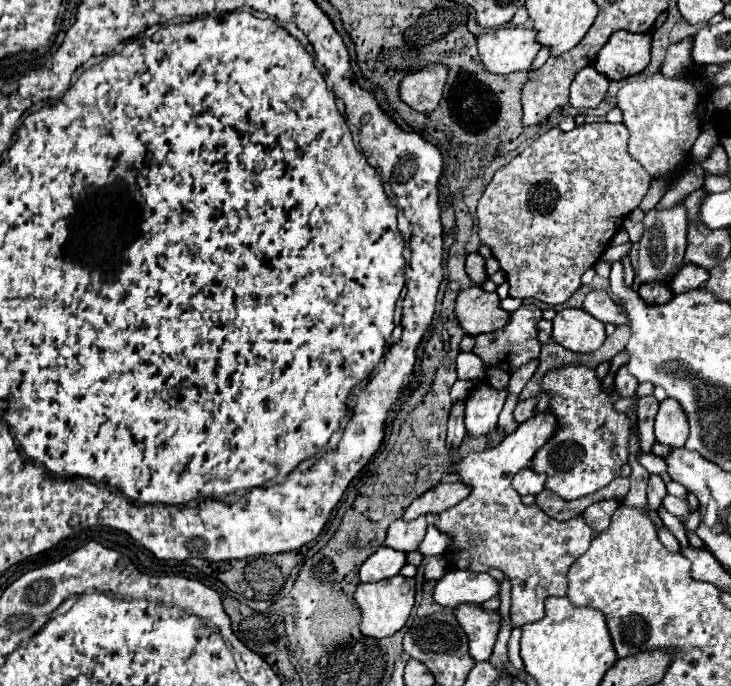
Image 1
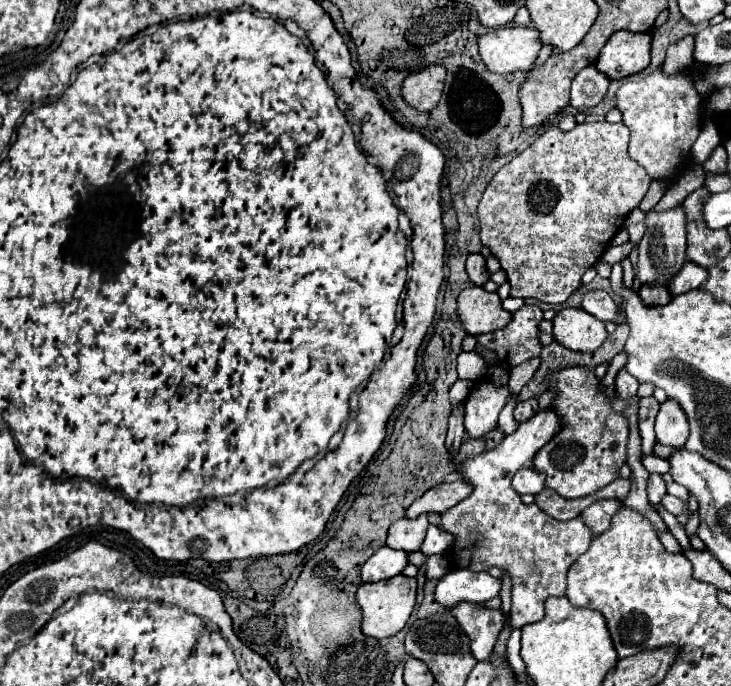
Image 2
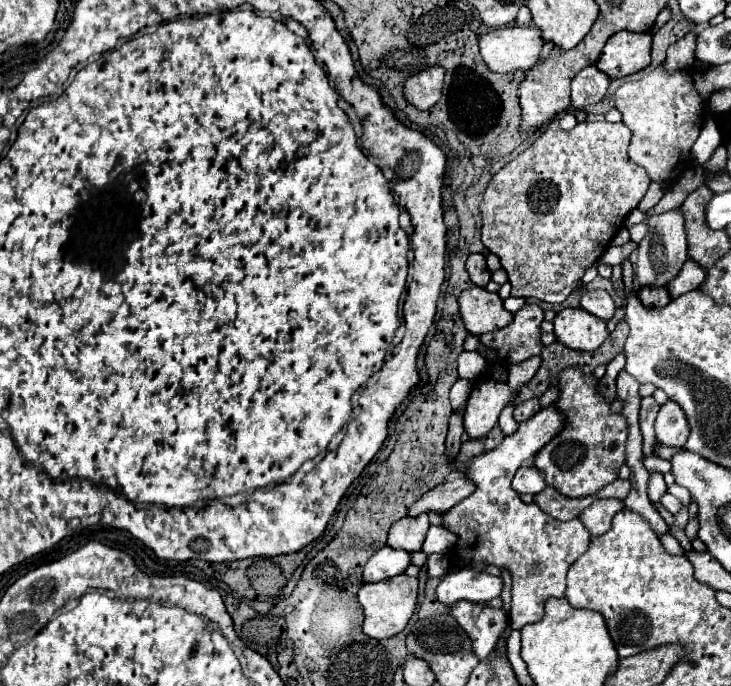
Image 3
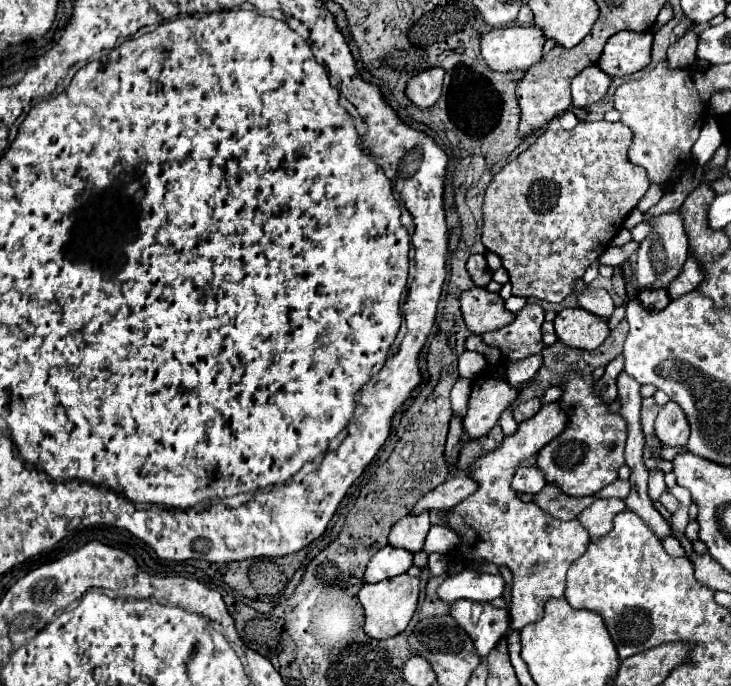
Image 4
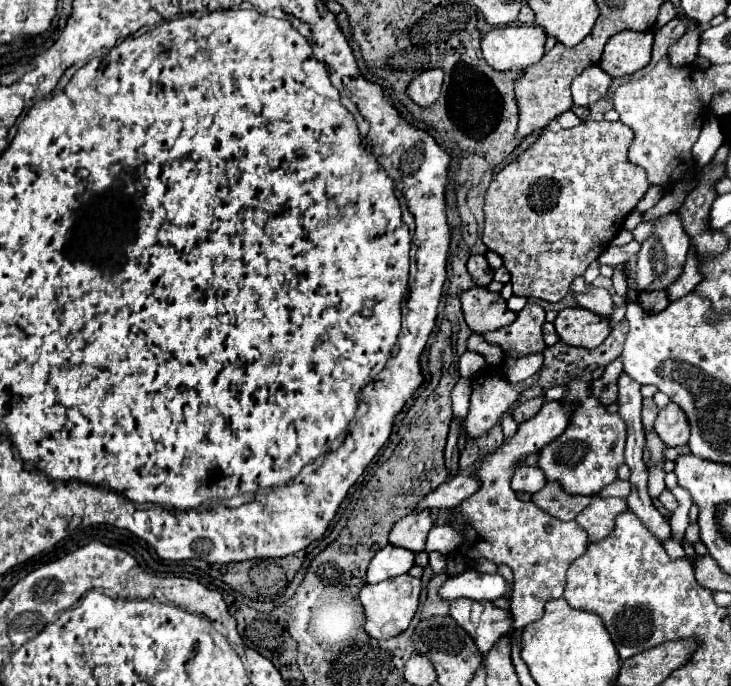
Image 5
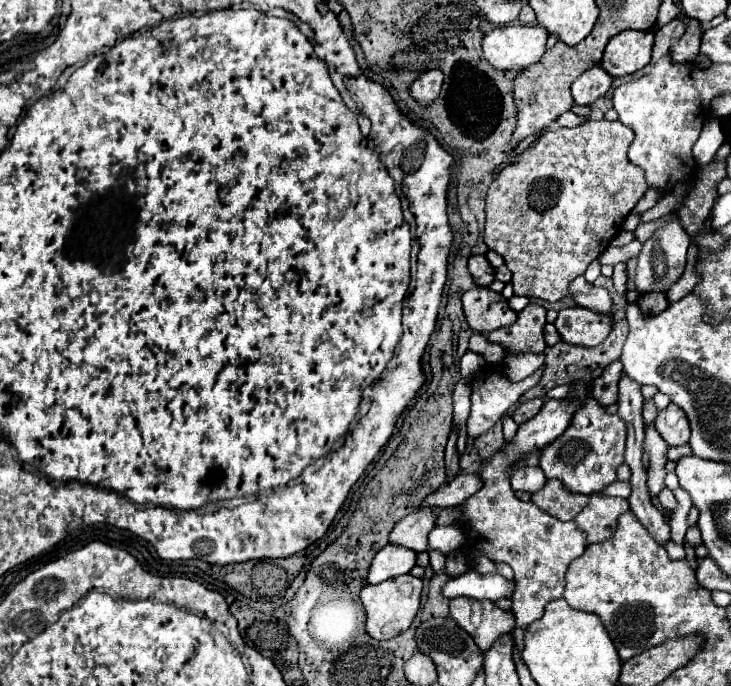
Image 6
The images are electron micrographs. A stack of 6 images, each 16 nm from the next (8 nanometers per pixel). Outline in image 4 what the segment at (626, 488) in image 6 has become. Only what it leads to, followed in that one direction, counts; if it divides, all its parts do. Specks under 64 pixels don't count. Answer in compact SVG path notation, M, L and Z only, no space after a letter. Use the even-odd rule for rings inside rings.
M616 479L612 484L608 484L606 488L602 488L596 496L600 498L626 498L630 492L631 484L628 480Z

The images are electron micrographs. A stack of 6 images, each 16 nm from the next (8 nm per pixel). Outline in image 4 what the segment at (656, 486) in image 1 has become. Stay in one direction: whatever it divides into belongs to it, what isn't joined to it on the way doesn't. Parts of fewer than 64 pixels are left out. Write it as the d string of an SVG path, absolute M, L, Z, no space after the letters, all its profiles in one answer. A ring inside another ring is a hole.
M652 468L650 470L650 480L648 480L648 494L650 494L650 498L652 500L658 500L664 490L666 490L664 472L660 468Z

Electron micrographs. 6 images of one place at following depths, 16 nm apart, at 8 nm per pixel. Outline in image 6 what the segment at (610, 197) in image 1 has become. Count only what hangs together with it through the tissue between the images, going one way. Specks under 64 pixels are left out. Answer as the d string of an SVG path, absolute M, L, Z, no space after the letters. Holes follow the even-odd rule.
M588 120L580 126L574 126L574 128L558 128L558 130L548 130L544 132L544 136L540 136L526 152L522 152L512 164L508 164L492 182L490 190L488 190L488 196L486 196L486 230L484 230L484 242L488 244L490 250L496 250L498 254L504 256L506 260L506 266L512 270L512 286L514 286L514 294L518 296L536 296L536 298L542 298L542 300L548 300L548 302L556 302L560 298L564 298L568 294L568 286L570 282L584 274L584 270L588 268L588 264L592 260L596 260L608 246L610 246L610 240L614 236L618 236L618 232L622 230L620 226L624 224L626 216L632 212L632 208L636 206L636 202L644 196L646 192L646 182L644 182L644 172L634 166L626 152L628 152L628 146L630 142L634 140L634 132L624 126L622 122L608 122L608 120Z

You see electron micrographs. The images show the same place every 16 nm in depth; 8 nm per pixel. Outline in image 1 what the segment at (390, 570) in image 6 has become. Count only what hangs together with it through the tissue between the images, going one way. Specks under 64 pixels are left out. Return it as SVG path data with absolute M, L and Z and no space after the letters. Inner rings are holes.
M388 546L378 548L366 562L360 566L360 580L362 582L380 582L400 574L406 566L406 554Z

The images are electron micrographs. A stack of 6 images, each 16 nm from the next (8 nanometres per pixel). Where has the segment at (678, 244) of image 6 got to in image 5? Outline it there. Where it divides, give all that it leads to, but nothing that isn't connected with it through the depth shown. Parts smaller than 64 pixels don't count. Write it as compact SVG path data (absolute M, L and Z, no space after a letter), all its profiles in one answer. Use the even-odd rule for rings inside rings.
M676 212L662 216L654 234L646 242L642 242L642 248L638 252L638 266L636 266L636 288L640 292L638 304L642 306L644 312L662 312L670 304L666 292L652 292L652 290L668 290L668 286L678 280L678 276L684 270L688 246L690 246L690 238L684 232L680 224L680 216Z

